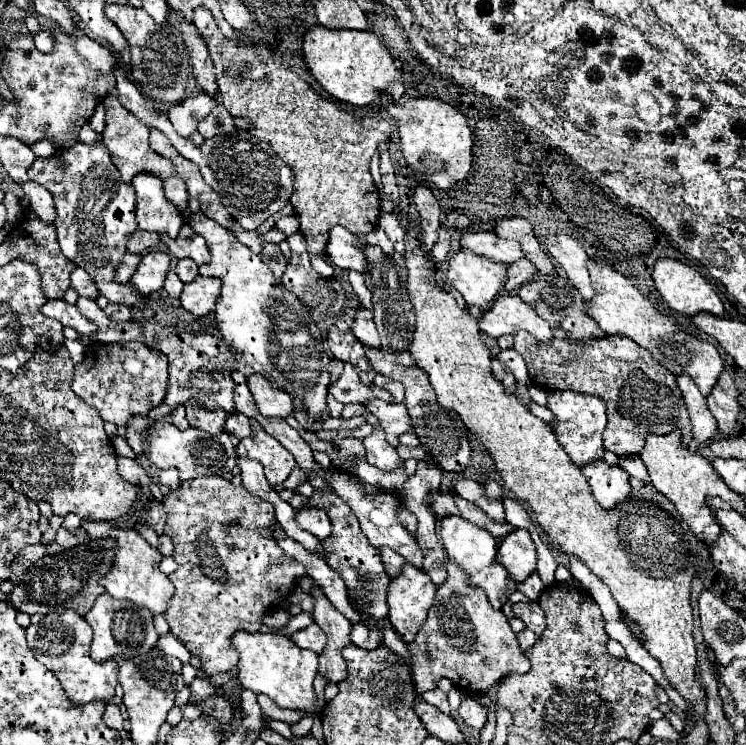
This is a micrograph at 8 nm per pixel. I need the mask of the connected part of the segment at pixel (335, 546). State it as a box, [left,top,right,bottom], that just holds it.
[321,489,389,619]

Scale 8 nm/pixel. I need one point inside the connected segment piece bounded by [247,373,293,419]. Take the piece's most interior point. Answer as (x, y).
(272, 402)

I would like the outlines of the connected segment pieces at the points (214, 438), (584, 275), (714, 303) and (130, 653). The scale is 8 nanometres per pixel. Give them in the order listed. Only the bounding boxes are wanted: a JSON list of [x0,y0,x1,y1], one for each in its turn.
[[145,421,237,481],[547,235,593,301],[653,259,725,317],[85,593,159,663]]

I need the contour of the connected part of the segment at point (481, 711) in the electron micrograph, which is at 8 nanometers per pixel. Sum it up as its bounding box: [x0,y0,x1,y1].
[457,693,487,729]

